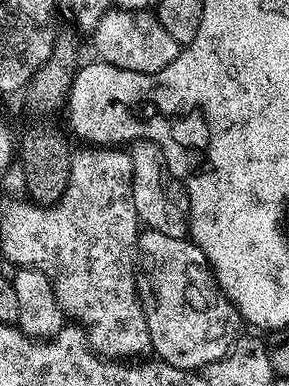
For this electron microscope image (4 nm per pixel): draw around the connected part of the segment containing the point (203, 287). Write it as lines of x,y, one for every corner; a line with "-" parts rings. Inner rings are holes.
144,228
137,242
135,286
145,311
154,356
166,365
202,370
232,349
240,336
241,318
235,305
219,288
205,255
190,239
173,239

